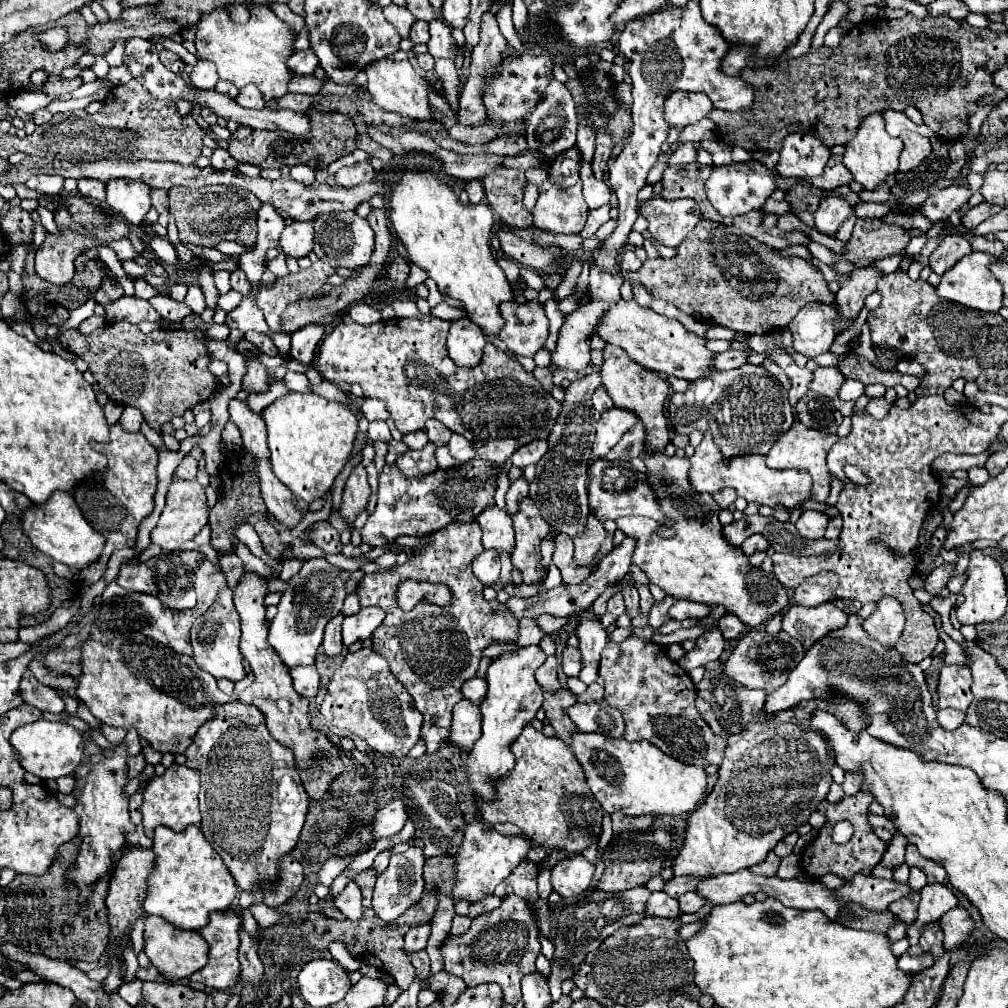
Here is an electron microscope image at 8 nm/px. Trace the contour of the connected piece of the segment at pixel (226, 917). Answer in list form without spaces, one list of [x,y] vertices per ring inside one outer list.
[[[233,908],[211,914],[209,924],[199,930],[199,934],[209,944],[209,962],[205,968],[201,968],[199,972],[189,976],[191,982],[199,982],[207,988],[217,988],[217,990],[225,990],[237,982],[237,978],[239,978],[239,930],[241,930],[239,920],[241,918]]]

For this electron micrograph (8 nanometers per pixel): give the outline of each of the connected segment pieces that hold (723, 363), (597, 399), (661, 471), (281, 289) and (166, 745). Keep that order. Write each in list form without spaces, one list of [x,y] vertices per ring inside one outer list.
[[[727,350],[723,354],[715,354],[715,368],[717,370],[733,370],[749,362],[749,352],[747,350]]]
[[[603,386],[595,388],[591,402],[593,402],[593,406],[595,406],[597,412],[605,412],[605,410],[611,410],[613,408],[613,400],[611,400],[611,396],[607,394],[607,390]]]
[[[653,450],[653,454],[643,452],[641,458],[647,468],[647,484],[655,492],[661,512],[673,520],[673,526],[667,528],[675,530],[675,536],[663,538],[661,528],[665,528],[665,524],[651,518],[637,516],[617,520],[617,528],[625,536],[637,540],[633,564],[647,574],[649,582],[675,598],[703,602],[709,606],[725,606],[727,612],[739,616],[739,620],[749,628],[757,628],[773,614],[781,612],[789,604],[785,586],[779,584],[775,574],[755,570],[741,548],[727,544],[721,532],[723,526],[717,518],[721,508],[711,494],[695,492],[691,486],[689,458],[685,454],[667,456],[657,450]]]
[[[317,260],[309,270],[301,270],[297,274],[291,274],[287,278],[277,278],[275,286],[261,288],[261,298],[257,304],[265,306],[265,320],[273,332],[283,332],[281,328],[281,316],[287,310],[291,302],[299,300],[299,294],[311,294],[317,292],[327,276],[335,274],[335,268],[327,266],[325,262]]]
[[[85,630],[79,634],[79,640],[81,674],[77,676],[77,698],[87,704],[99,722],[127,730],[137,728],[139,736],[149,740],[159,752],[183,754],[193,742],[197,728],[211,718],[213,706],[231,700],[191,656],[179,654],[141,632],[135,632],[133,644],[119,648],[91,642]]]

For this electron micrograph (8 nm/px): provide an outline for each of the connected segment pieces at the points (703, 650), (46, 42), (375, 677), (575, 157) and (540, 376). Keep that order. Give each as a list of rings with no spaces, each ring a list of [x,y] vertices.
[[[717,628],[707,630],[697,638],[697,646],[679,660],[679,666],[683,666],[683,670],[687,672],[697,666],[705,666],[707,662],[717,660],[721,656],[723,644],[725,644],[725,638]]]
[[[55,26],[55,28],[47,30],[45,34],[41,34],[41,36],[39,36],[39,42],[41,42],[41,46],[45,46],[47,50],[53,50],[53,52],[61,50],[61,48],[65,46],[65,42],[67,42],[65,28],[61,28],[61,26]]]
[[[361,648],[345,656],[343,664],[335,670],[329,682],[327,696],[321,704],[321,714],[333,726],[361,736],[375,752],[395,758],[407,756],[407,752],[421,738],[423,716],[415,710],[403,684],[389,672],[387,660],[371,648]]]
[[[571,148],[571,150],[565,150],[563,154],[559,154],[559,158],[555,158],[549,164],[551,184],[555,184],[559,188],[575,186],[579,180],[579,160],[581,160],[581,154],[577,148]]]
[[[535,368],[533,374],[535,374],[537,382],[539,382],[547,392],[553,390],[553,386],[555,386],[555,384],[553,384],[553,374],[551,374],[547,368]]]

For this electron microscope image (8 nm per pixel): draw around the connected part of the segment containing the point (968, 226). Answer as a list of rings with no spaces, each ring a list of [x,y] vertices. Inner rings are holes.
[[[981,202],[979,206],[973,206],[973,208],[961,218],[961,226],[963,226],[965,230],[973,230],[977,224],[981,224],[981,222],[989,216],[989,208],[991,208],[991,204],[987,204],[987,202]]]

